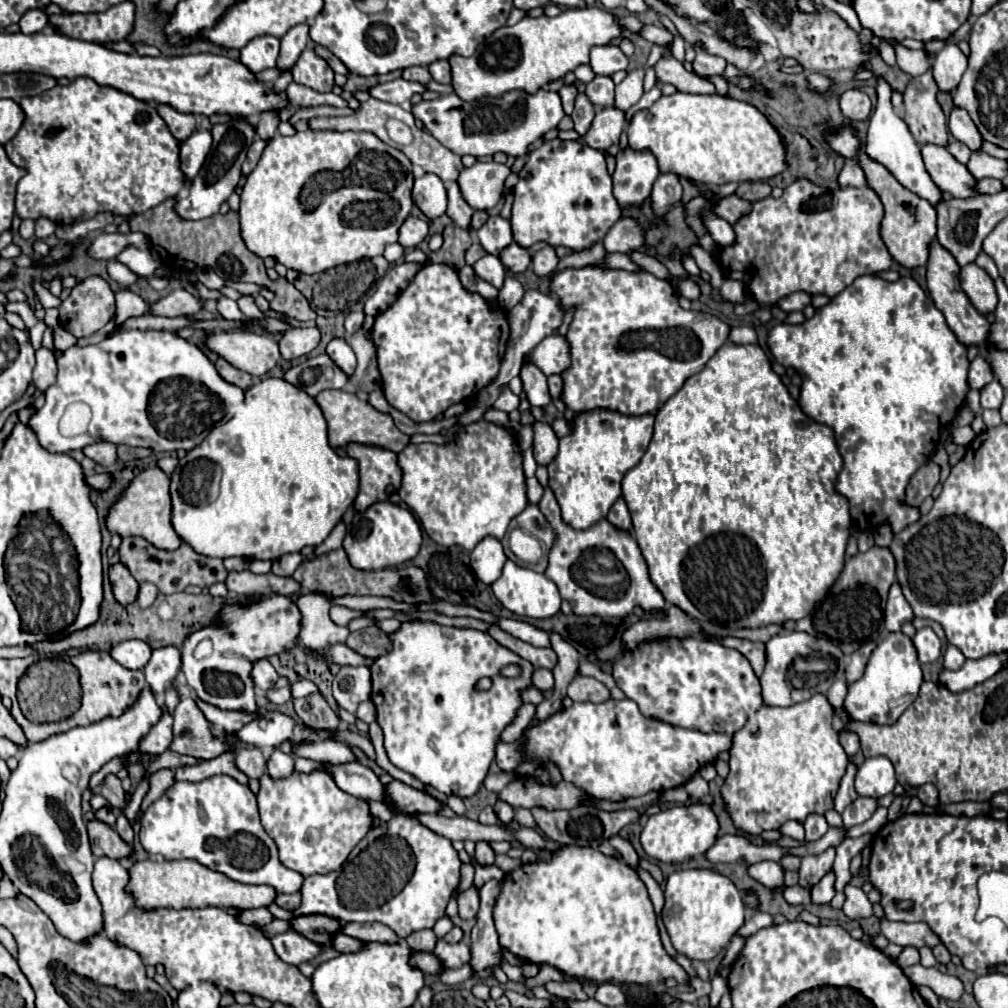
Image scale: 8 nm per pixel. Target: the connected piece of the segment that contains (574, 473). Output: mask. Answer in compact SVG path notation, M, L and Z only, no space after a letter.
M608 408L576 412L570 434L560 438L558 456L548 464L548 486L554 492L562 520L576 528L588 530L606 518L612 504L622 496L622 478L644 456L652 440L654 416L624 416Z

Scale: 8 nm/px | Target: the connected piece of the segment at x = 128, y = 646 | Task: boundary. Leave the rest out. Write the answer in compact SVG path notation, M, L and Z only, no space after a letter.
M124 640L120 644L112 644L108 652L118 664L122 664L130 670L142 670L146 666L146 662L150 660L152 650L142 640Z

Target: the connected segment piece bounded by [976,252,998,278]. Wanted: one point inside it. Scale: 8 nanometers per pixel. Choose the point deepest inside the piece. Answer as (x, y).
(984, 261)

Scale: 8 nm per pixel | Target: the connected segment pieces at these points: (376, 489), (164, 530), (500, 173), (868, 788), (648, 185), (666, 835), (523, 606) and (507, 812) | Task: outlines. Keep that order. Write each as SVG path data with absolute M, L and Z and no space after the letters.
M348 444L348 456L358 460L360 468L360 492L354 500L354 508L364 512L370 504L388 500L400 488L402 470L396 462L396 454L378 446Z
M146 468L138 476L130 480L122 496L110 506L106 516L106 528L112 534L124 536L142 536L152 546L160 550L176 550L180 546L180 538L176 536L170 524L170 494L168 494L168 476L160 468Z
M476 162L474 166L464 168L458 176L464 200L476 210L494 208L504 194L504 180L508 174L510 168L496 162Z
M886 756L866 758L866 762L858 768L856 774L856 792L860 796L880 798L892 792L896 786L894 766Z
M630 146L620 150L616 156L616 172L612 174L618 204L644 204L658 174L658 162L652 152L632 150Z
M692 802L688 806L674 806L658 814L652 814L646 826L642 828L640 842L648 856L662 860L662 862L680 864L682 860L690 856L704 854L716 842L716 836L718 836L718 818L712 812L712 808L708 804Z
M512 560L504 564L502 576L492 584L492 592L504 608L512 610L518 616L528 616L528 618L550 618L560 610L560 602L562 602L558 588L552 580L548 580L544 574L538 574L530 568L522 568Z
M498 800L498 802L494 804L494 812L496 812L498 820L500 820L504 826L508 826L508 824L512 822L512 818L514 818L514 810L512 810L512 806L506 804L506 802L502 802L502 800Z

